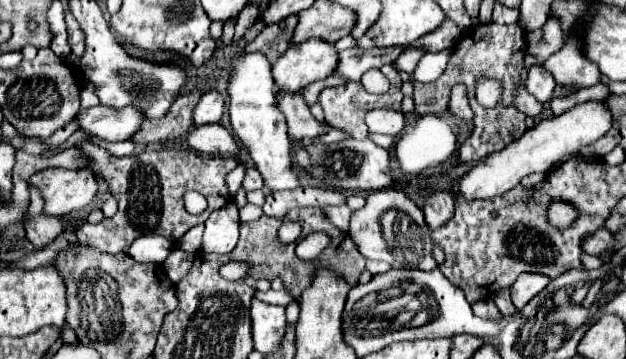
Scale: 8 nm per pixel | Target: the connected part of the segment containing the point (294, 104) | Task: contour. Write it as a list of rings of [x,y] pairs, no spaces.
[[[300,92],[278,94],[278,104],[288,122],[288,134],[296,142],[300,142],[304,138],[316,138],[316,136],[322,136],[328,132],[328,124],[318,122],[310,114],[310,108]]]

